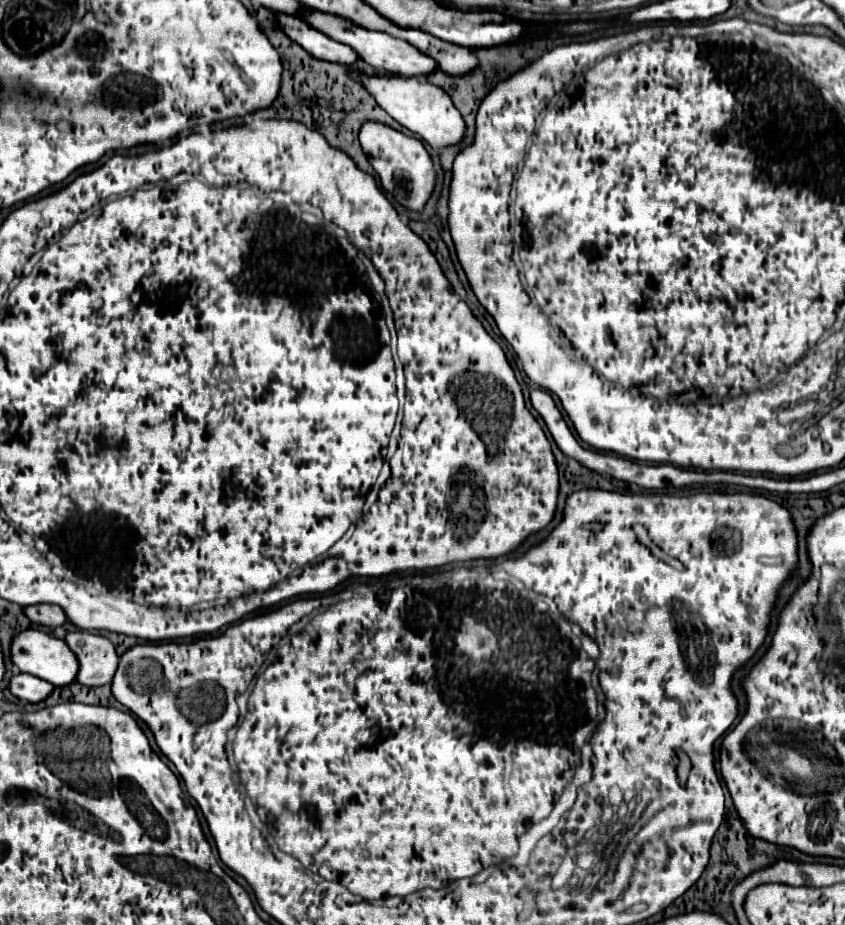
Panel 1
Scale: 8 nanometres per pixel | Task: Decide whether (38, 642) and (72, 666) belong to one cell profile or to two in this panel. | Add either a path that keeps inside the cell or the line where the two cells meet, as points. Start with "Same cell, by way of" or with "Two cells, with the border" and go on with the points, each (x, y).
Same cell, by way of (52, 668)

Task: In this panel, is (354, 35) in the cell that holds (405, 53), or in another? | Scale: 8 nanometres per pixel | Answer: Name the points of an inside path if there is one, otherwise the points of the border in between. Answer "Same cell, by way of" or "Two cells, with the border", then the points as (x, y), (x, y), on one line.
Same cell, by way of (378, 46)

